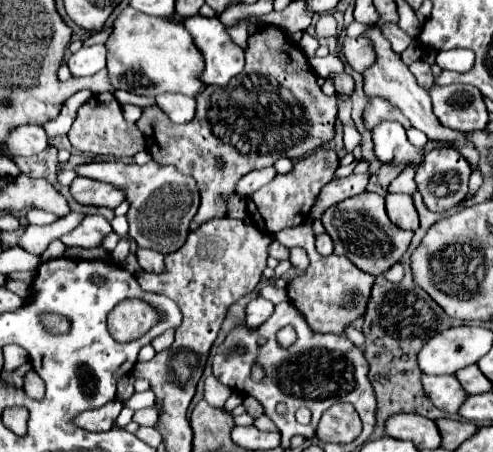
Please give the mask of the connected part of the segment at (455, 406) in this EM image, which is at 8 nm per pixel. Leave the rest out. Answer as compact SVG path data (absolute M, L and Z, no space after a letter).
M425 375L423 385L429 397L433 397L433 405L451 415L459 413L461 405L469 397L453 375Z

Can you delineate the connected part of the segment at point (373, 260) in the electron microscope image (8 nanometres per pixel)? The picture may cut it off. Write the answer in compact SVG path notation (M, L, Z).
M363 191L353 199L335 203L323 213L321 223L335 243L335 253L345 255L353 265L371 275L383 275L399 263L413 239L413 231L397 229L397 225L389 221L385 213L385 199L373 191Z

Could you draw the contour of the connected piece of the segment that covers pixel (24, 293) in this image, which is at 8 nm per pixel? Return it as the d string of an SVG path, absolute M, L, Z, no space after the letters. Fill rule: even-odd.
M7 279L7 289L11 289L13 293L17 293L17 295L23 297L23 299L29 297L31 292L30 287L26 283L14 279Z

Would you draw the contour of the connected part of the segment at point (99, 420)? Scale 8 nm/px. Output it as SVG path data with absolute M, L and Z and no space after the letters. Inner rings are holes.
M111 401L109 405L103 405L101 409L91 409L81 413L81 417L75 417L73 423L76 426L83 426L86 430L109 431L117 415L121 413L123 403L121 401Z

